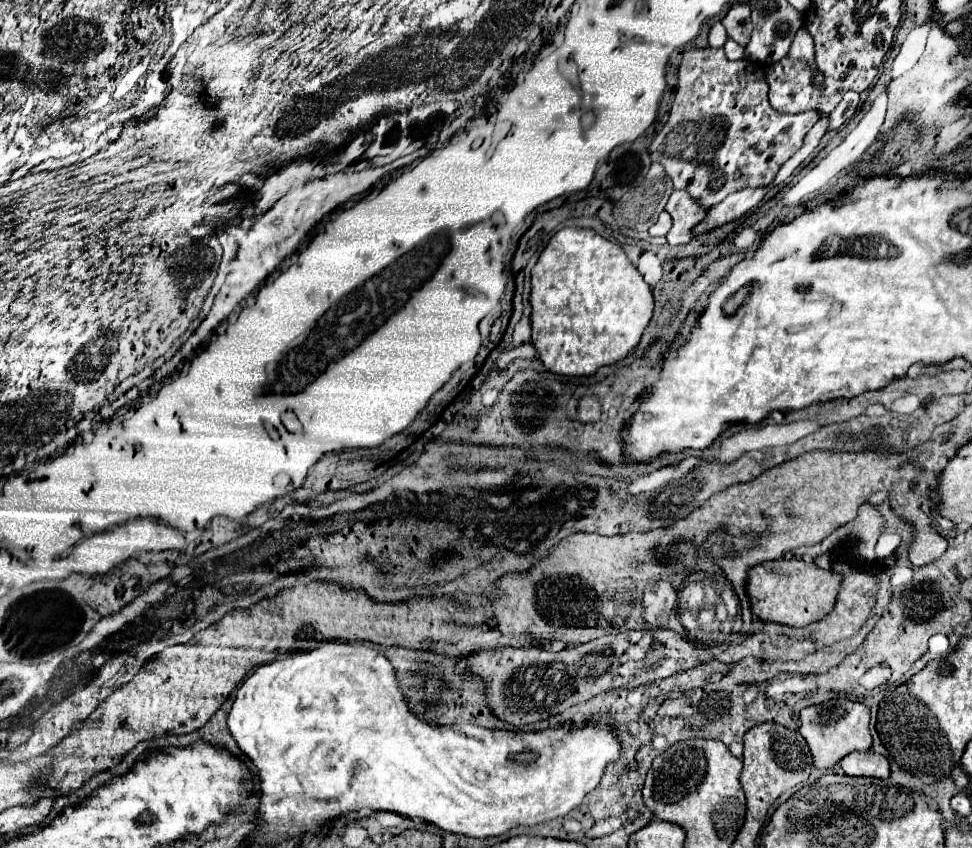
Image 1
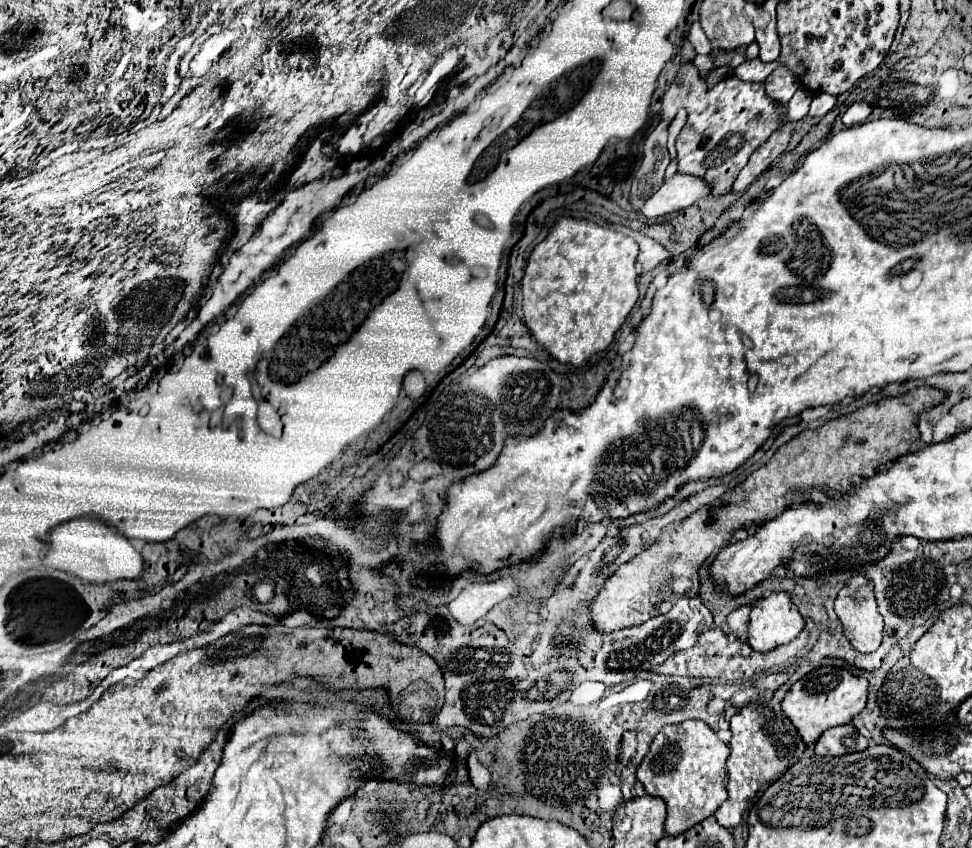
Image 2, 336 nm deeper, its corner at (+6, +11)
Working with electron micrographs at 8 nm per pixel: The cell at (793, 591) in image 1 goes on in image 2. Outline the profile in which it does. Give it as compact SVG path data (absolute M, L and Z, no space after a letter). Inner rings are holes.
M778 592L776 596L758 600L750 614L748 644L758 652L768 652L792 642L806 626L800 610L792 606L788 592Z

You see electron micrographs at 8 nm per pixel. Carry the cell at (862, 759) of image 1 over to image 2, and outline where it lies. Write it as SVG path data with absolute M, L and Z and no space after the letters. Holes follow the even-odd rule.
M844 724L826 730L816 742L816 754L820 756L846 756L850 752L862 752L868 748L868 740L856 730L854 724Z

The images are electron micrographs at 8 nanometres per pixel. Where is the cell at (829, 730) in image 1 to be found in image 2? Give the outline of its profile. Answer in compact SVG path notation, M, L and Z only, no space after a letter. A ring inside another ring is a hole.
M818 668L792 684L782 700L782 710L796 726L806 746L814 746L814 742L834 726L842 726L852 722L866 706L866 690L868 680L852 676L844 668Z

